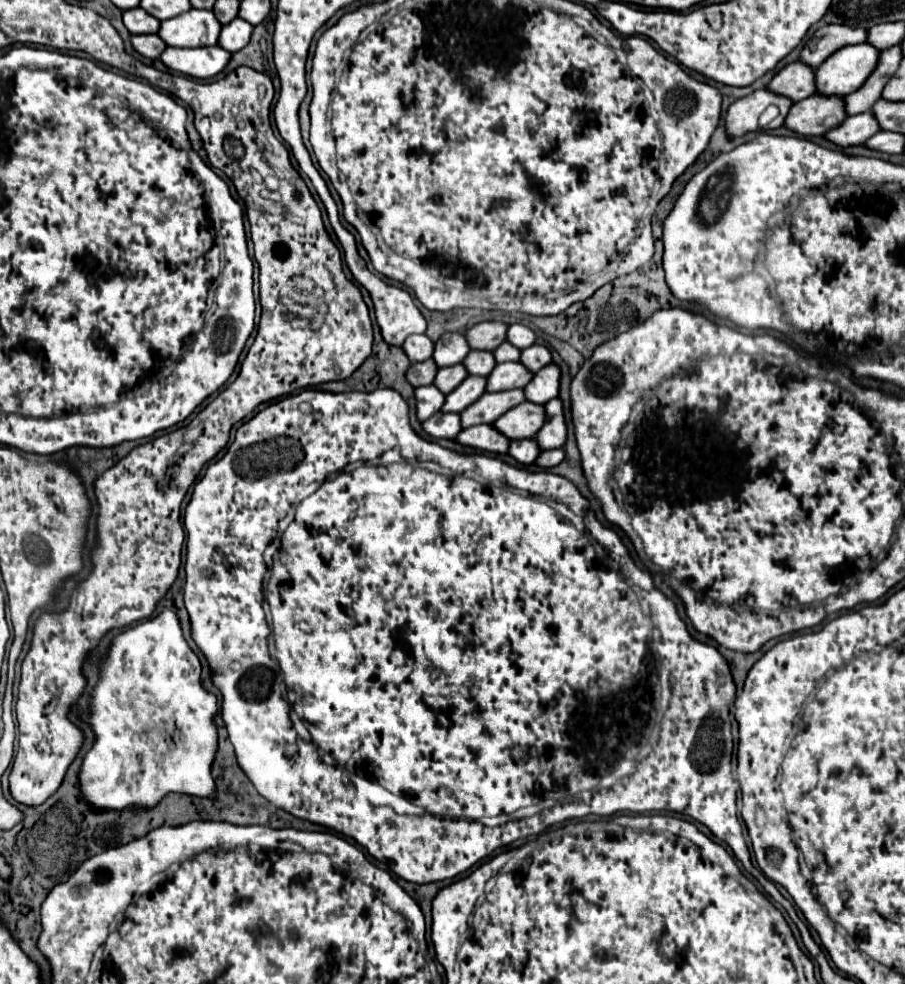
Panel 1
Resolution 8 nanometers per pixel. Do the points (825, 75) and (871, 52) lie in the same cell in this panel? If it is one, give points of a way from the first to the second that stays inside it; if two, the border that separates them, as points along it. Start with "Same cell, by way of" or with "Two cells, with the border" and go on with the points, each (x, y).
Same cell, by way of (846, 58)

